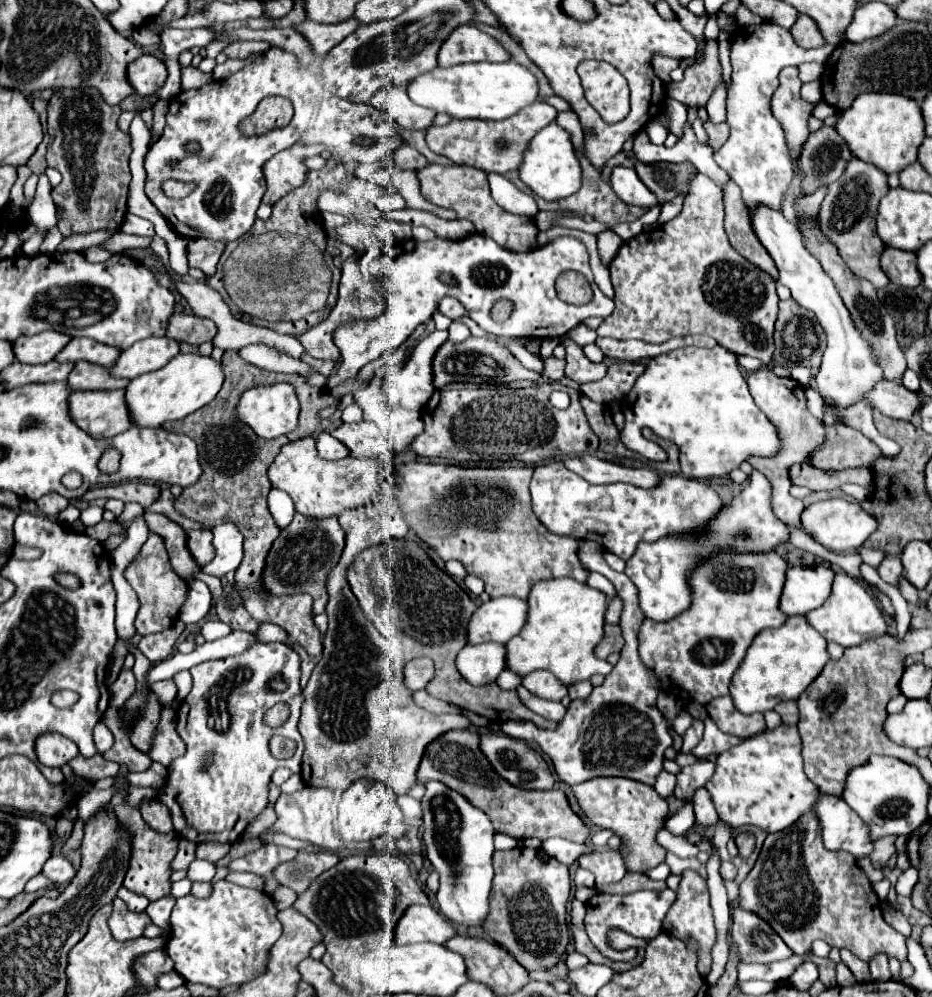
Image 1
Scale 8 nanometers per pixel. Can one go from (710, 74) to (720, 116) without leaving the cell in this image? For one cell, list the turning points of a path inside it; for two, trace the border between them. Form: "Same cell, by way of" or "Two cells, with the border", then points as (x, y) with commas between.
Two cells, with the border (706, 107), (706, 104), (708, 103), (710, 96), (712, 96), (712, 92), (714, 92), (714, 90), (719, 86), (719, 83), (721, 83), (723, 79)

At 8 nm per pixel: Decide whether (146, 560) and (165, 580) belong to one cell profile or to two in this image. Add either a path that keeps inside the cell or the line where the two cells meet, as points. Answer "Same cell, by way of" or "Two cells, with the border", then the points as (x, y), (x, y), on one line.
Same cell, by way of (159, 582)

